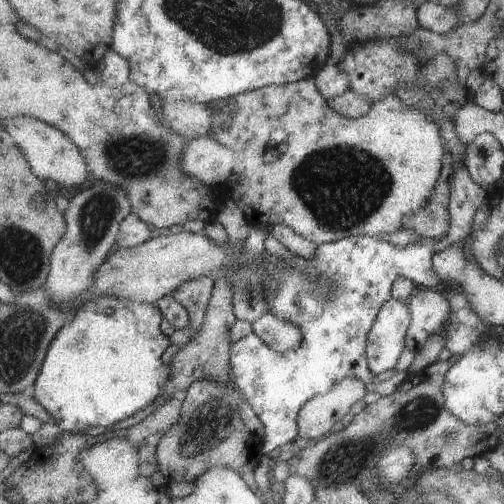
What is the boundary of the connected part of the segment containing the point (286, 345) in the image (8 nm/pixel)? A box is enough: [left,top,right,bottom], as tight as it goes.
[253,313,303,353]

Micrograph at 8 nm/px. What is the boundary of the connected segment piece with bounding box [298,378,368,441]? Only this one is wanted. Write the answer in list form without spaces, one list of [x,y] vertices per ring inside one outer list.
[[[345,378],[343,382],[339,382],[337,386],[329,394],[318,396],[303,405],[298,416],[299,437],[301,441],[308,438],[321,438],[325,434],[329,434],[337,422],[341,422],[349,410],[353,408],[353,404],[357,404],[368,390],[366,384],[357,378]]]

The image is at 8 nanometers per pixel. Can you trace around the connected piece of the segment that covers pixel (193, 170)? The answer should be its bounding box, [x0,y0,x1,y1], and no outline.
[179,135,236,187]

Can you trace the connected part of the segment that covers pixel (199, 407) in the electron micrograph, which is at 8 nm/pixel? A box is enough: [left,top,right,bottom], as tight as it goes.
[158,378,266,502]

